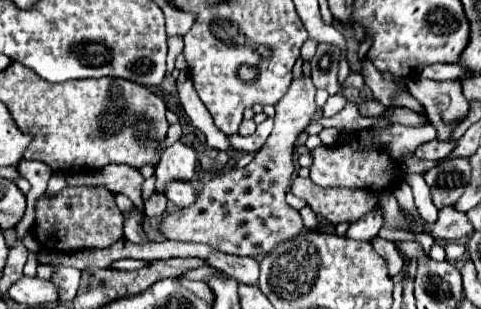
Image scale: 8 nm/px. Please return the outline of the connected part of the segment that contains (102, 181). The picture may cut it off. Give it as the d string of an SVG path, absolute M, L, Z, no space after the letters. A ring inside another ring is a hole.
M107 165L101 169L101 173L95 175L69 175L67 185L93 185L93 187L105 187L109 191L125 193L137 207L143 207L141 199L141 185L145 177L139 169L133 169L131 165Z

